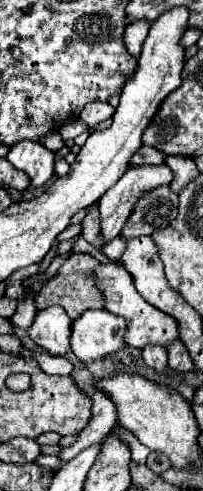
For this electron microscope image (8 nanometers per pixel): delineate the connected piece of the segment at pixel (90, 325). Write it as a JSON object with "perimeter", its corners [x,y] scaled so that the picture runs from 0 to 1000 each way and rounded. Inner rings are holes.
{"perimeter":[[[433,631],[355,656],[355,713],[404,737],[571,721],[611,697],[611,648],[532,631]]]}

